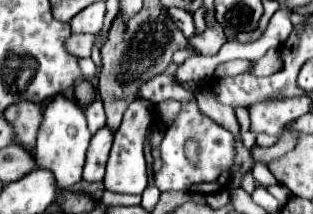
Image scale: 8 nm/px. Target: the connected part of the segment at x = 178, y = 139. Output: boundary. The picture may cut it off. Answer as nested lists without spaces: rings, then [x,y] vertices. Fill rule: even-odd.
[[[191,99],[191,101],[181,103],[181,111],[177,113],[173,125],[165,129],[163,141],[159,145],[159,157],[161,157],[163,165],[153,175],[153,183],[159,187],[160,192],[189,190],[191,193],[195,187],[195,193],[197,193],[199,183],[201,185],[209,183],[209,193],[221,191],[217,187],[227,187],[227,183],[229,183],[229,175],[231,175],[231,167],[233,167],[233,159],[235,159],[235,137],[231,135],[231,131],[227,131],[225,127],[217,125],[213,119],[203,115],[197,107],[197,101]],[[187,141],[195,141],[199,145],[195,161],[189,161],[185,157]]]

